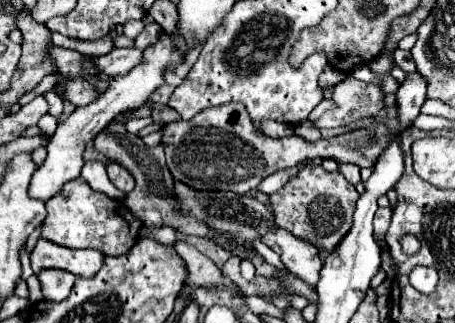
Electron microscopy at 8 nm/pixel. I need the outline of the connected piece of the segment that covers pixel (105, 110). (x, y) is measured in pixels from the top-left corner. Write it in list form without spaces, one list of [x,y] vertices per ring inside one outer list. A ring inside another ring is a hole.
[[[161,32],[157,42],[147,46],[143,50],[143,60],[141,64],[137,64],[135,68],[131,68],[125,76],[113,76],[109,80],[109,86],[105,92],[101,92],[93,102],[89,102],[87,106],[81,106],[81,108],[75,108],[75,112],[63,120],[53,138],[51,138],[51,144],[47,146],[47,158],[45,162],[35,170],[33,178],[31,178],[31,186],[29,186],[29,194],[31,198],[35,200],[43,200],[47,202],[49,198],[53,198],[55,194],[59,194],[59,190],[63,190],[63,184],[77,178],[81,174],[81,168],[83,168],[84,160],[81,158],[87,142],[91,142],[95,138],[95,134],[99,130],[103,130],[117,114],[125,112],[125,110],[133,110],[133,108],[139,108],[143,106],[149,96],[165,82],[165,72],[171,68],[171,66],[179,66],[183,64],[185,60],[185,54],[187,52],[181,52],[177,46],[175,46],[175,36],[169,34],[169,32]]]

